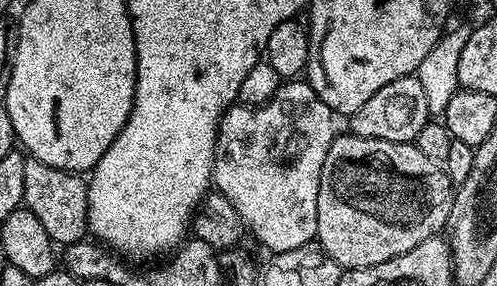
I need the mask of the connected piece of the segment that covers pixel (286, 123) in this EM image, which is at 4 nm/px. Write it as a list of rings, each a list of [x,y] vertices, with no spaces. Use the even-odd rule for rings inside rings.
[[[288,80],[266,104],[246,106],[233,104],[220,118],[216,133],[216,151],[212,165],[215,189],[238,212],[241,223],[252,229],[253,234],[268,252],[281,254],[290,248],[302,248],[316,238],[318,228],[318,184],[326,152],[334,137],[332,109],[314,92],[307,80]]]

